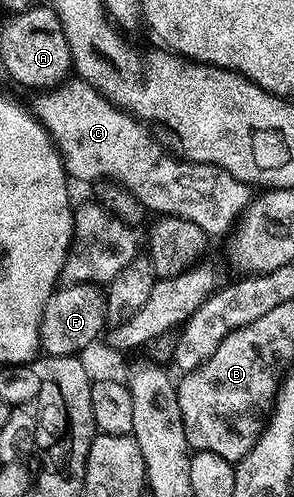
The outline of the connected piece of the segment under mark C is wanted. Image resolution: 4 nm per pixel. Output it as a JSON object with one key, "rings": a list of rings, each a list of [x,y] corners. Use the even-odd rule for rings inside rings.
{"rings":[[[69,78],[64,83],[57,84],[55,88],[41,91],[37,96],[40,97],[30,104],[31,111],[43,124],[44,131],[51,136],[52,143],[64,161],[64,170],[73,181],[114,180],[126,190],[130,190],[130,194],[134,194],[134,198],[138,198],[138,202],[142,202],[142,206],[149,213],[156,212],[155,214],[161,217],[177,216],[189,219],[212,238],[222,235],[232,223],[233,227],[243,217],[246,210],[232,210],[232,208],[247,209],[250,203],[249,185],[234,178],[224,168],[213,164],[194,164],[175,155],[172,157],[144,129],[147,127],[137,117],[125,112],[123,108],[117,108],[95,88],[91,88],[85,80]],[[232,186],[238,186],[238,192],[232,192]]]}

